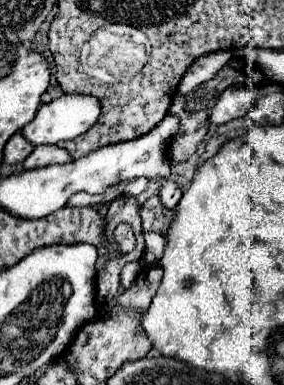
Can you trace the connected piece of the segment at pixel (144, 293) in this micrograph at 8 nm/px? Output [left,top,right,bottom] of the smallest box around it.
[121,266,162,310]

